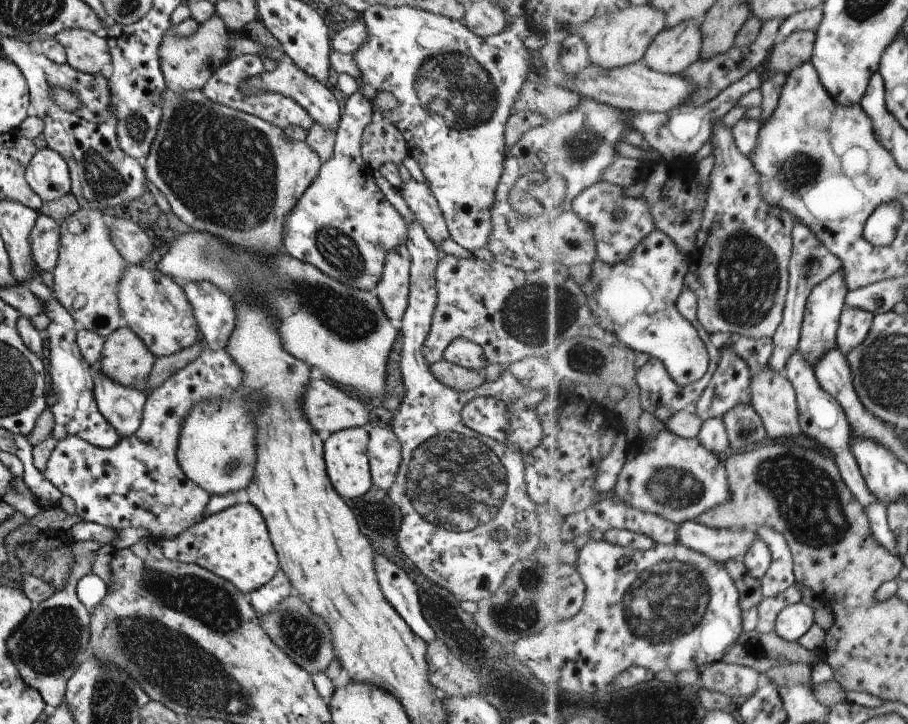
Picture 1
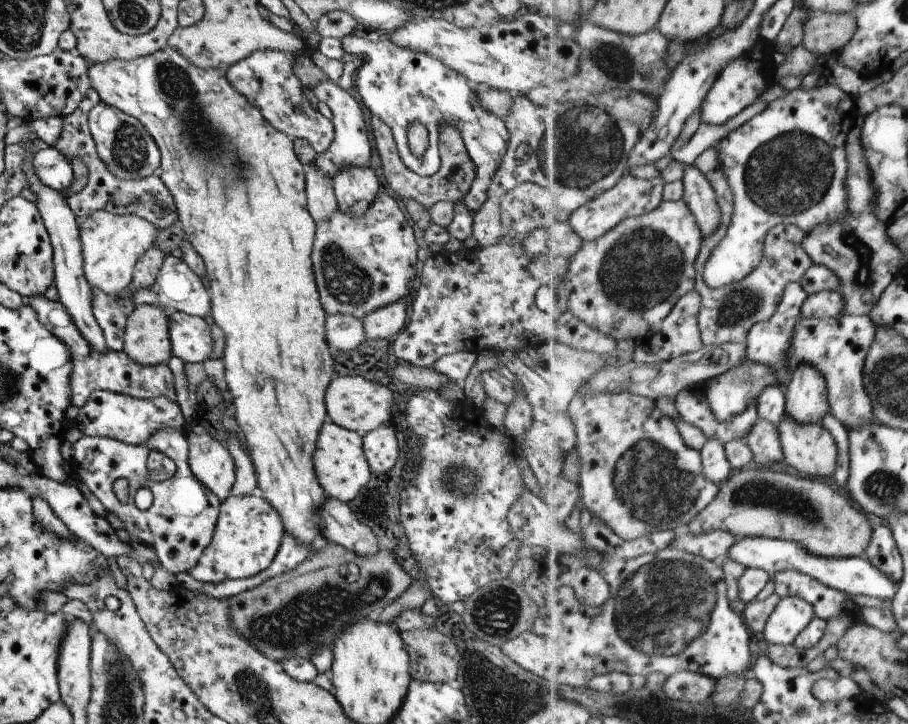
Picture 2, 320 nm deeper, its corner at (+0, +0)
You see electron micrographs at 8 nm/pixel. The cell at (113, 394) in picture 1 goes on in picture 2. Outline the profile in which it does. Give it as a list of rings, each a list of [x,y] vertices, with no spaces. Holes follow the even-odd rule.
[[[27,145],[24,146],[24,151],[27,153],[27,157],[23,159],[22,170],[26,174],[28,192],[31,191],[35,194],[33,204],[41,217],[52,246],[53,286],[56,288],[58,300],[79,329],[80,335],[87,341],[87,344],[96,351],[104,351],[107,349],[106,344],[104,343],[101,329],[91,312],[90,286],[82,271],[82,254],[76,223],[77,218],[67,206],[66,199],[56,190],[44,185],[36,177],[31,162],[33,154],[29,153]]]

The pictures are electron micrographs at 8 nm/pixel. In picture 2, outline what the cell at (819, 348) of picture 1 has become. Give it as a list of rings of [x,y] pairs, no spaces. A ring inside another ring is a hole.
[[[799,365],[783,392],[786,416],[798,423],[821,425],[830,412],[826,378],[811,365]]]

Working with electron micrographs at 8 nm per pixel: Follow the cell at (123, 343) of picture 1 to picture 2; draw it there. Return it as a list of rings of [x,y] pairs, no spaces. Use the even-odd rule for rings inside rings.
[[[157,305],[135,306],[123,327],[121,351],[142,365],[165,363],[171,356],[167,313]]]

